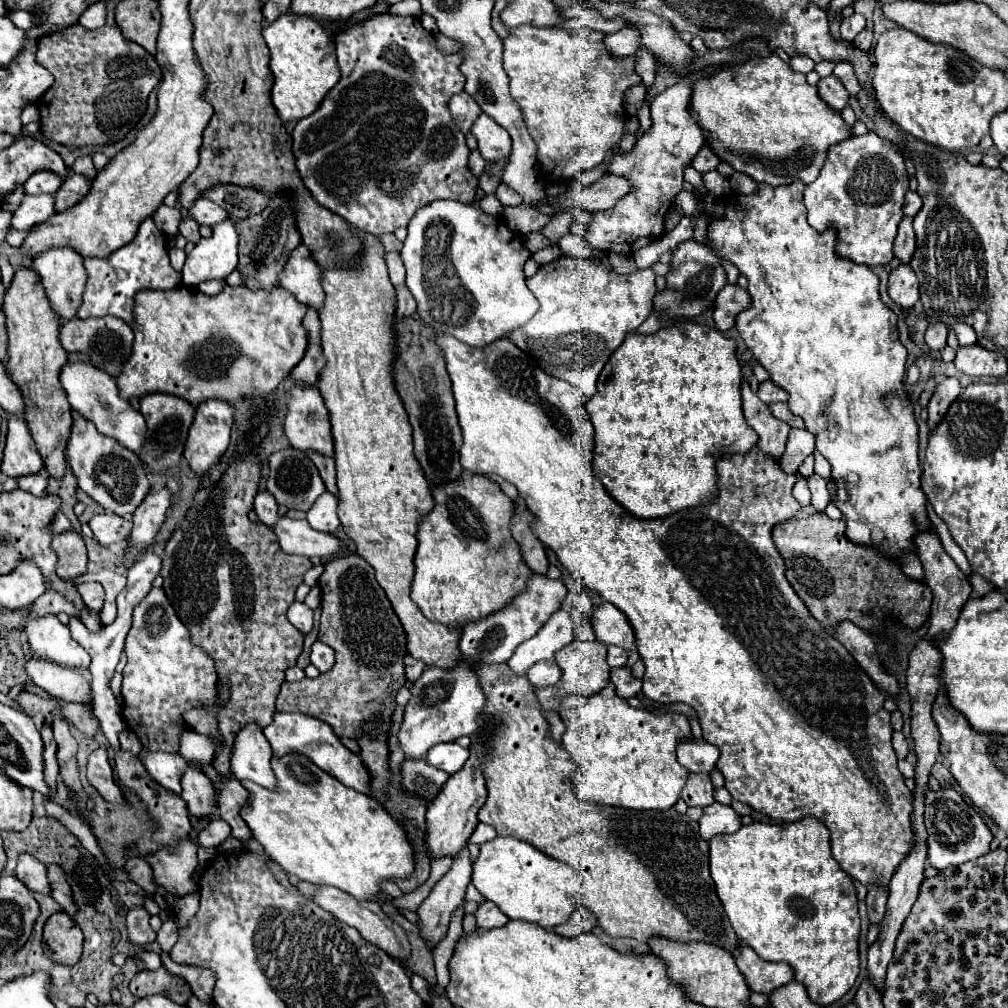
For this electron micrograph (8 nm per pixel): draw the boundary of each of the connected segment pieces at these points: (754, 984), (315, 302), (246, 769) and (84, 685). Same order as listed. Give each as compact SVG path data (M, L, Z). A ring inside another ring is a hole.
M743 943L739 949L739 957L735 957L735 963L747 979L749 987L757 993L771 993L787 981L793 981L791 967L787 963L767 963L749 945Z
M301 243L289 255L289 263L281 273L281 285L289 293L293 293L299 303L321 309L325 293L319 285L319 277L321 277L321 267L317 267L317 261L313 259L309 247Z
M257 725L241 729L235 741L231 769L239 781L253 781L265 789L275 789L275 773L271 769L271 745Z
M31 659L25 663L25 671L31 677L31 681L49 691L51 695L63 699L63 701L73 701L73 703L89 703L91 697L91 683L83 675L83 671L73 671L59 667L51 661L45 659Z

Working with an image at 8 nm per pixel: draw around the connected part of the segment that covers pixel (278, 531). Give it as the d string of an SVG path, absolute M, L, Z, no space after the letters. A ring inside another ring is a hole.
M279 517L273 531L285 553L305 555L305 557L313 557L313 555L325 557L331 553L339 553L343 549L341 541L335 535L319 533L319 531L311 529L311 525L307 521Z

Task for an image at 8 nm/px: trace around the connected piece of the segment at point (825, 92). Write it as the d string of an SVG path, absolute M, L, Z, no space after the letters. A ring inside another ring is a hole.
M829 75L829 77L823 77L819 83L817 83L817 89L819 89L819 95L821 99L833 107L835 111L841 111L847 101L849 101L849 93L845 89L845 85L835 77L835 75Z

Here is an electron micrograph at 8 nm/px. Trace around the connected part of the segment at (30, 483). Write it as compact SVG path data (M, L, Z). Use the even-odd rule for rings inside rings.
M35 473L35 475L25 475L19 481L19 489L33 493L33 495L45 495L47 485L49 485L49 477L45 473Z

